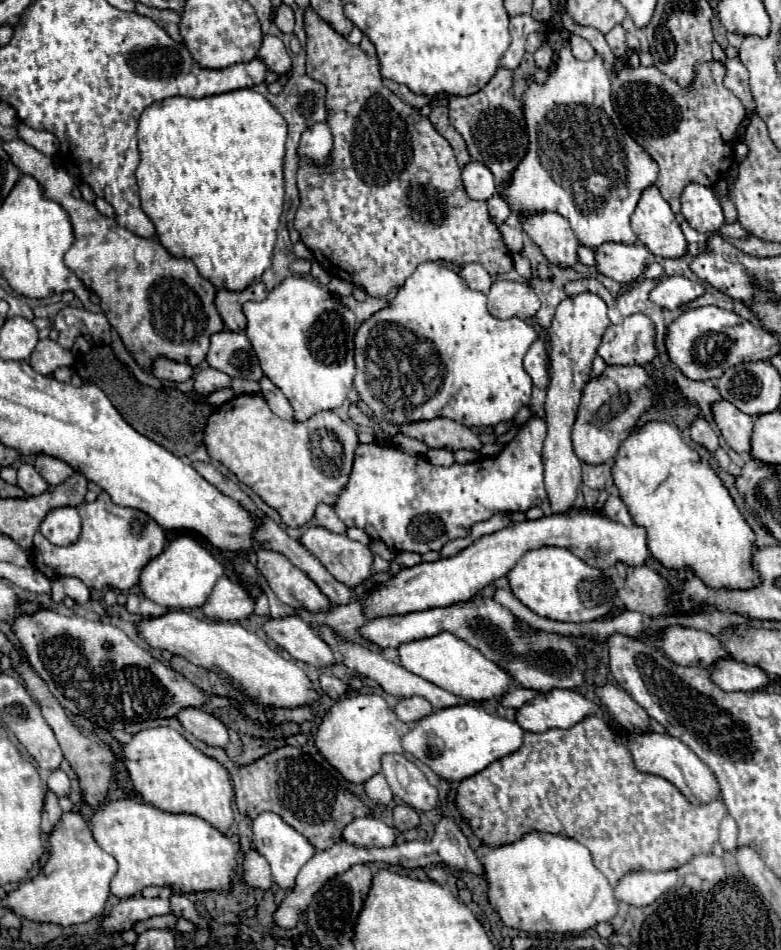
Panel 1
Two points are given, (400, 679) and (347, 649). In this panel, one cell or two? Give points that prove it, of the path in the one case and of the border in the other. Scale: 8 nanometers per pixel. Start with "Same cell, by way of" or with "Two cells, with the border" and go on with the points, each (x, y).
Same cell, by way of (372, 669)

